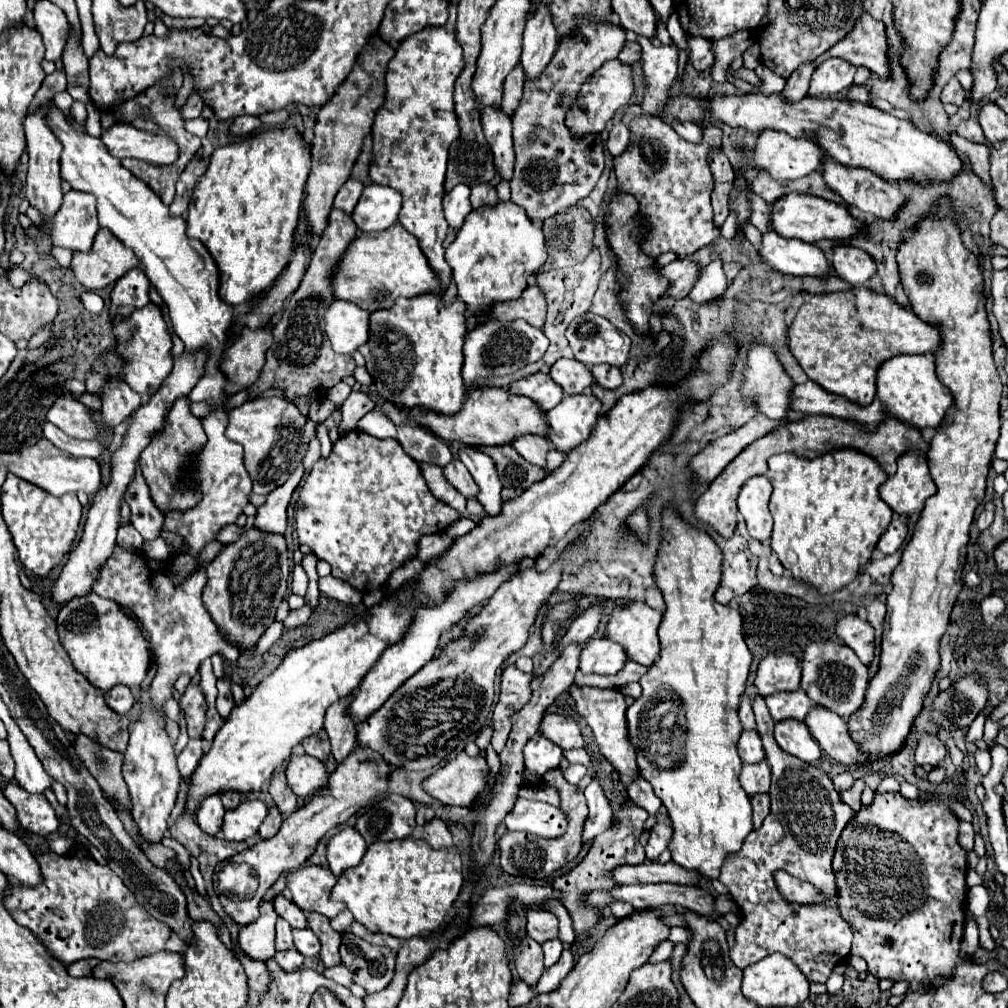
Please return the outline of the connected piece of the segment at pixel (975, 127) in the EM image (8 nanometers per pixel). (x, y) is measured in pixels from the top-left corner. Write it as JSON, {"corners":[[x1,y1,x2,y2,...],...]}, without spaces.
{"corners":[[965,119,965,121,959,121,959,125,955,127,955,131,969,139,969,141,975,141,975,143,985,143,985,137,983,137,983,131,981,131,981,125,975,121,975,119]]}

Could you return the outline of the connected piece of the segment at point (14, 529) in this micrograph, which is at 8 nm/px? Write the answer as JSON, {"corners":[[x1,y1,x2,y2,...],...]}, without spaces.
{"corners":[[7,475,1,487,1,513,13,535,23,567,39,577,45,577,71,551,83,507,77,495,63,495,59,499,15,475]]}

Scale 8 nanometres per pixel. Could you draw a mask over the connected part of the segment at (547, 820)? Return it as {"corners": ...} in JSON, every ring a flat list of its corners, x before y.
{"corners":[[517,799,515,807,507,813,505,825,509,831,527,831,535,833,541,837,559,837,567,829,567,819,559,807,553,807,549,803,539,803,539,801,529,801,529,799]]}

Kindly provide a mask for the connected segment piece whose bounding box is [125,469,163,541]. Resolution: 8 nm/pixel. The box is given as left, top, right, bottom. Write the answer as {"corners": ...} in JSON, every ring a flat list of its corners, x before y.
{"corners":[[137,469,133,481,129,483,125,501,131,507,131,523,141,533,141,537,145,541,157,539,163,529,163,515,149,497,149,487,145,485,141,469]]}

